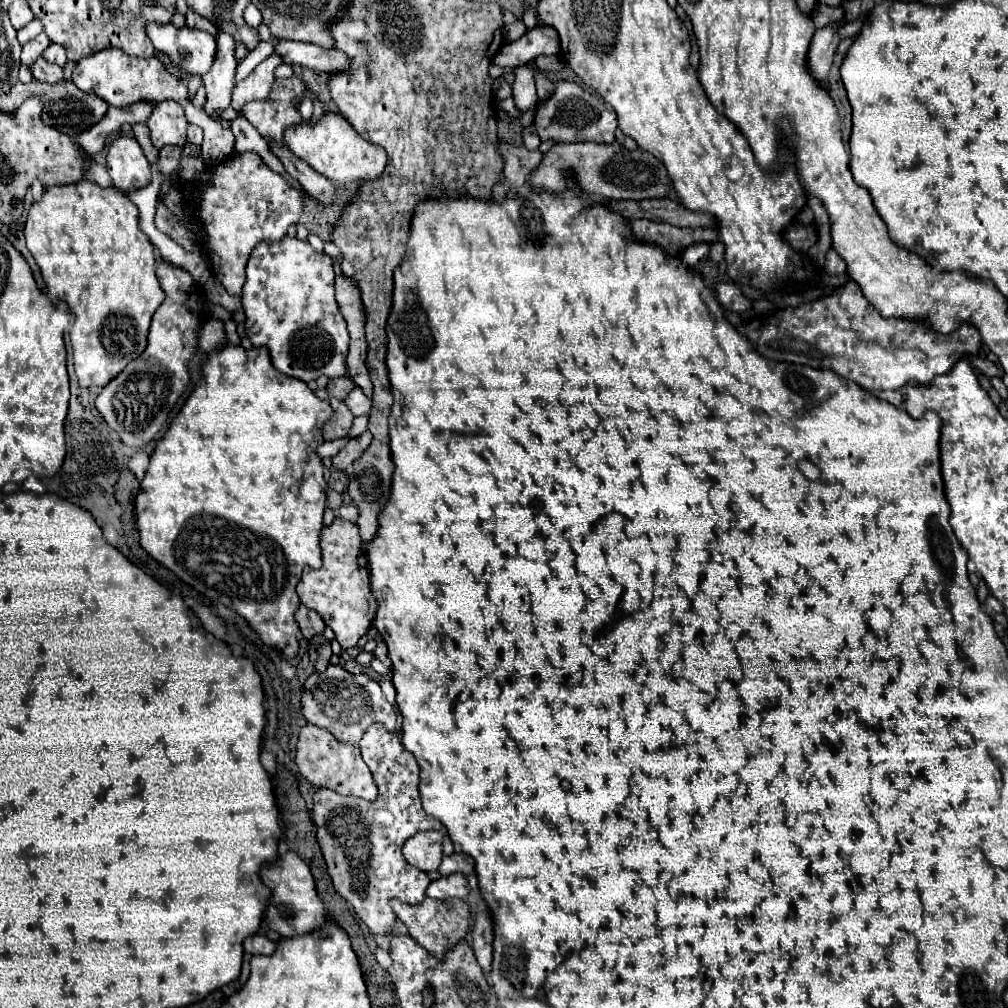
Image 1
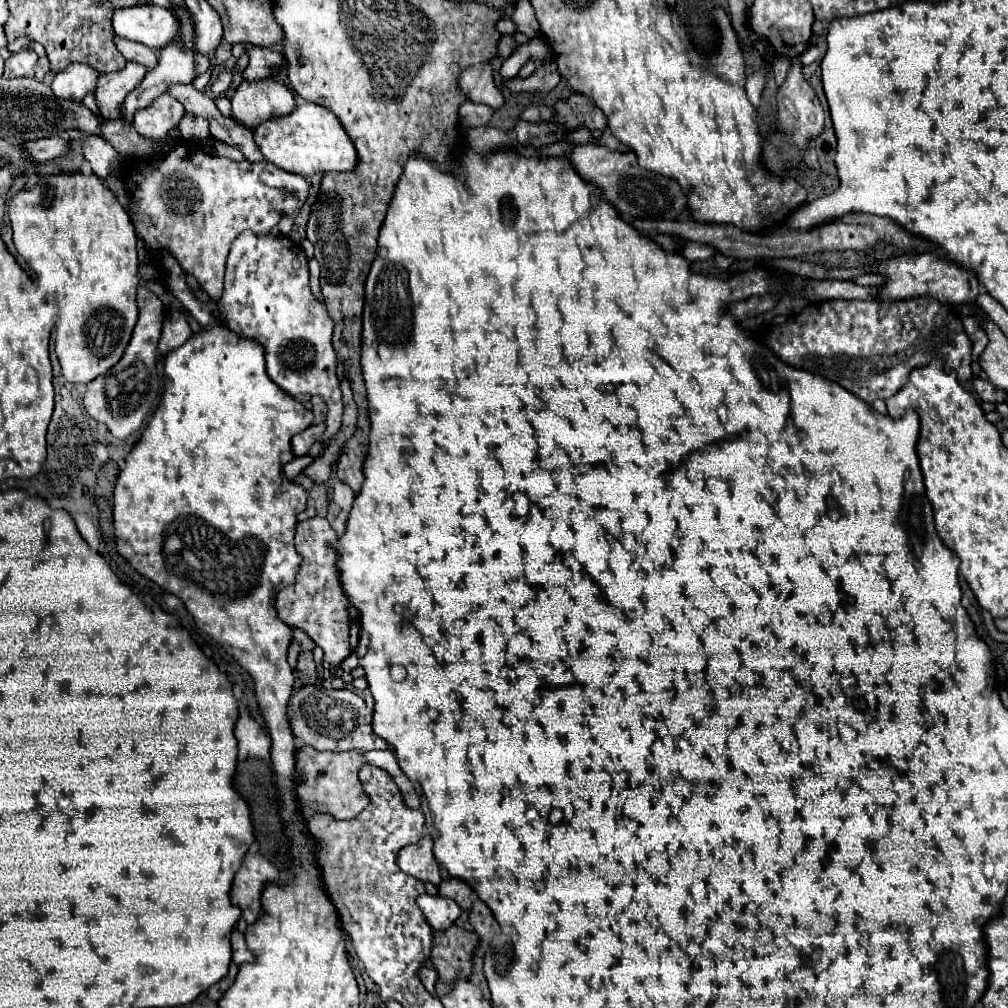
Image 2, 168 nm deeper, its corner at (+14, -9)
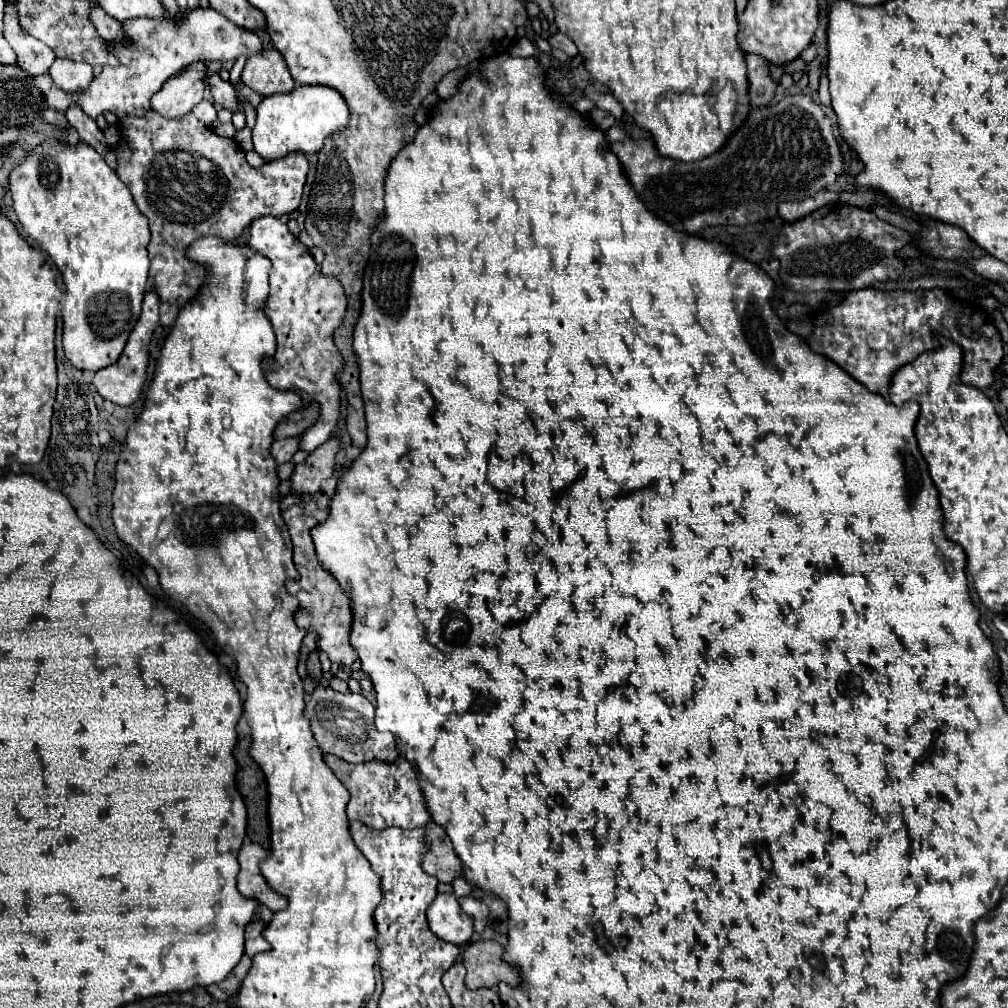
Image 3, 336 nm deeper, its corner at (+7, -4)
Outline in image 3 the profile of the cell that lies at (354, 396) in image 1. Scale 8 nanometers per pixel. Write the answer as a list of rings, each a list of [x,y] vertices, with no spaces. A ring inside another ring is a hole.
[[[275,217],[255,219],[249,231],[249,245],[273,263],[265,313],[275,329],[277,349],[271,357],[263,359],[263,373],[273,387],[295,387],[319,403],[317,423],[305,429],[299,439],[299,449],[311,453],[333,435],[341,413],[341,387],[337,385],[337,373],[341,371],[343,361],[333,343],[333,331],[341,325],[347,299],[341,283],[335,277],[325,277],[317,271],[317,263],[309,249],[287,229],[283,221]]]

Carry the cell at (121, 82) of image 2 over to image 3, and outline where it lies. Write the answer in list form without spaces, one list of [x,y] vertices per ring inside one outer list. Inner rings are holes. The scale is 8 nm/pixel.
[[[193,9],[181,17],[169,17],[167,13],[161,19],[129,19],[123,23],[123,33],[129,39],[129,45],[113,43],[109,51],[119,59],[117,67],[103,67],[101,75],[93,79],[91,87],[81,93],[65,93],[59,87],[51,87],[43,93],[43,99],[49,109],[65,111],[71,103],[81,105],[89,117],[97,117],[105,111],[111,111],[119,117],[135,115],[141,117],[151,109],[151,97],[163,87],[163,83],[177,75],[183,67],[193,61],[235,61],[245,55],[251,57],[261,51],[261,39],[253,31],[237,27],[221,13],[213,9]]]

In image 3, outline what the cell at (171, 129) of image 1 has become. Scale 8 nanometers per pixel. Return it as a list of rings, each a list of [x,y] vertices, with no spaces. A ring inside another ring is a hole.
[[[195,61],[193,65],[187,65],[179,75],[169,77],[163,89],[153,95],[151,107],[165,119],[181,119],[205,95],[205,67],[205,63]]]

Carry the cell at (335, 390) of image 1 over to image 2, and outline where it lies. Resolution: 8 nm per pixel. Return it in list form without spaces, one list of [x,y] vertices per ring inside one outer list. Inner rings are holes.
[[[312,396],[312,412],[314,412],[314,424],[326,420],[326,402],[320,396]]]

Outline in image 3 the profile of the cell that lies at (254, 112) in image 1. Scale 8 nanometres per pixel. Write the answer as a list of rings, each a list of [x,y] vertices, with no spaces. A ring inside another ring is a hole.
[[[263,49],[261,53],[249,57],[241,73],[241,81],[261,97],[273,95],[277,91],[293,91],[295,87],[285,59],[277,49]]]

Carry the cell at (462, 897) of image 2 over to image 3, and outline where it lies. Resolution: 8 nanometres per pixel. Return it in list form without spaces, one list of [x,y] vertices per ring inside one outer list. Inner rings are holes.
[[[461,897],[459,899],[461,907],[465,913],[469,913],[473,919],[475,919],[475,931],[477,933],[483,933],[485,925],[487,925],[487,917],[489,917],[489,909],[485,903],[473,899],[473,897]]]

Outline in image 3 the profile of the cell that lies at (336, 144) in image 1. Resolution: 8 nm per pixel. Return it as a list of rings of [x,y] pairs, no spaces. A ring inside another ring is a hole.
[[[297,85],[291,93],[277,93],[261,99],[257,105],[257,123],[253,127],[253,145],[265,161],[285,157],[291,151],[309,155],[323,147],[325,137],[347,125],[349,109],[337,89],[325,85]]]

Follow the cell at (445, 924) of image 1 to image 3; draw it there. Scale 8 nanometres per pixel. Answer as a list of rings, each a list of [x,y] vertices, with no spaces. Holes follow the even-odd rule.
[[[479,941],[467,945],[463,953],[463,965],[467,967],[467,987],[493,987],[501,981],[511,987],[517,987],[521,983],[521,973],[517,967],[503,961],[503,953],[505,949],[497,941]]]

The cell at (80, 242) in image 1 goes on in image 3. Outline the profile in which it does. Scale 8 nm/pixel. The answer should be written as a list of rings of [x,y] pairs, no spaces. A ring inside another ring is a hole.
[[[47,137],[33,151],[29,151],[19,165],[13,167],[9,173],[9,191],[13,197],[15,213],[31,237],[25,241],[45,251],[53,263],[55,281],[61,291],[57,316],[63,308],[65,357],[77,369],[87,371],[97,371],[115,363],[139,319],[149,273],[149,223],[145,215],[139,215],[129,189],[125,183],[121,183],[105,159],[85,141],[71,145]]]

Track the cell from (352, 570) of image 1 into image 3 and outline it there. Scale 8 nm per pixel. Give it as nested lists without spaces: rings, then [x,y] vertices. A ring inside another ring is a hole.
[[[291,505],[283,513],[283,521],[289,529],[291,541],[293,541],[293,561],[299,571],[299,579],[287,583],[287,591],[301,601],[301,611],[297,613],[295,621],[301,629],[317,633],[317,647],[327,653],[331,663],[335,665],[351,665],[357,659],[355,649],[349,643],[349,627],[351,627],[351,613],[349,613],[349,599],[341,591],[339,583],[333,581],[329,571],[321,567],[315,555],[315,547],[311,541],[311,529],[317,525],[317,519],[307,515],[299,505]]]

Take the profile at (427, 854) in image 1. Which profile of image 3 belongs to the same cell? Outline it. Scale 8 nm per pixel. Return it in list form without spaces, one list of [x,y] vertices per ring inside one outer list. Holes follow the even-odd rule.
[[[433,821],[425,825],[427,839],[429,839],[429,851],[423,859],[423,869],[437,877],[441,883],[451,883],[455,877],[461,875],[461,861],[453,853],[451,839],[447,837],[445,829]]]

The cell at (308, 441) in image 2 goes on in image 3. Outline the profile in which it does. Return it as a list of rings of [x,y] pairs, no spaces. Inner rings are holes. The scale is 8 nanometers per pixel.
[[[289,437],[289,439],[279,439],[271,445],[271,453],[275,457],[275,463],[287,463],[299,449],[299,437]]]

